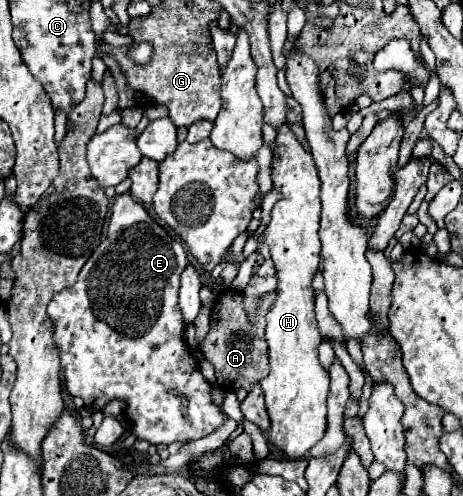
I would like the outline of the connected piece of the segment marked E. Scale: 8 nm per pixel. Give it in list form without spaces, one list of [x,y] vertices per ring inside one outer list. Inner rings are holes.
[[[128,192],[116,196],[114,204],[112,204],[112,214],[110,214],[110,224],[108,224],[108,236],[102,240],[102,244],[94,250],[94,254],[88,258],[88,262],[82,266],[78,280],[74,286],[66,288],[64,292],[58,292],[52,302],[48,304],[48,314],[52,316],[52,322],[56,324],[56,344],[60,348],[60,360],[62,360],[62,370],[66,376],[66,388],[72,396],[80,396],[84,398],[84,406],[88,410],[102,410],[110,400],[120,398],[126,400],[126,416],[128,422],[134,430],[134,434],[142,440],[148,440],[150,444],[172,444],[172,442],[186,442],[186,440],[198,440],[206,434],[210,434],[212,430],[216,430],[218,426],[224,424],[226,416],[224,412],[212,404],[210,400],[210,390],[212,386],[206,382],[206,378],[202,376],[196,358],[190,354],[186,342],[184,342],[184,324],[180,324],[180,306],[178,306],[178,286],[180,286],[180,274],[182,270],[188,266],[188,258],[184,252],[184,246],[172,238],[168,234],[168,230],[164,230],[156,220],[150,218],[150,214],[144,210],[144,206],[140,202],[136,202]],[[188,398],[188,408],[184,408],[182,400]]]

